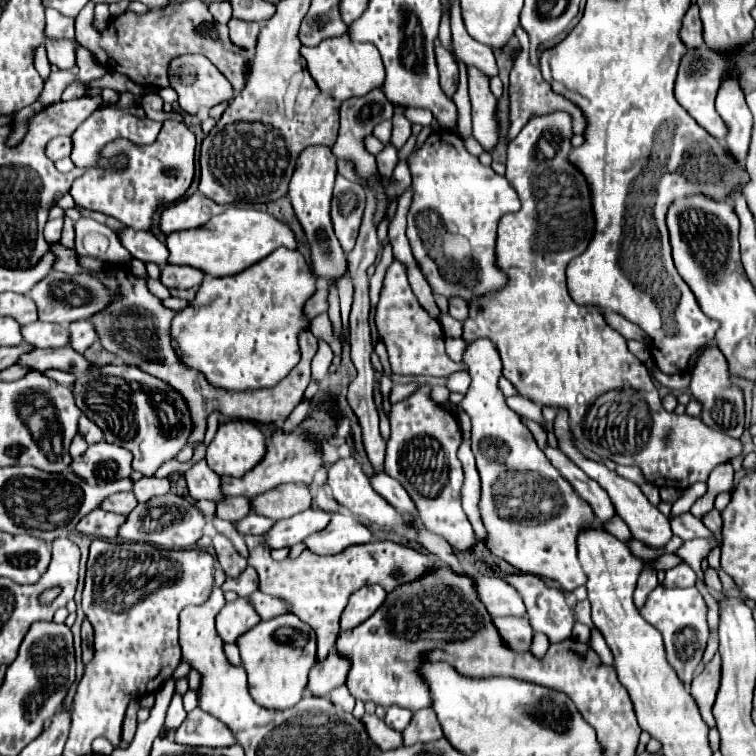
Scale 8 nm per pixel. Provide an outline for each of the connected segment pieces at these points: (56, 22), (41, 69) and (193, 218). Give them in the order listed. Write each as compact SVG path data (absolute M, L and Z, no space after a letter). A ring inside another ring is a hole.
M47 8L47 26L45 26L45 36L49 38L75 38L75 20L63 16L61 12Z
M41 46L41 50L37 50L37 54L35 54L35 68L37 68L37 72L41 74L41 78L43 78L43 82L49 78L49 74L51 74L51 66L49 66L49 60L45 58L45 48Z
M203 194L185 196L183 200L173 202L163 214L161 214L161 232L171 234L177 230L191 230L199 228L205 222L209 222L213 216L221 214L225 208L217 202L205 198Z

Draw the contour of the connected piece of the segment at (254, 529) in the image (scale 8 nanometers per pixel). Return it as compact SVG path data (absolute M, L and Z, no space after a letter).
M249 514L249 518L243 518L239 522L235 522L235 528L239 534L247 536L247 534L267 534L273 528L273 520L271 518L263 518L259 514Z

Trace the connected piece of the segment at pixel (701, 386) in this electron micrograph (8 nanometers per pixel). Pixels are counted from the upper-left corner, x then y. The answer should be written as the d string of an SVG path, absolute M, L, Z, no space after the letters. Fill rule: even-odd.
M707 348L699 358L697 366L691 372L691 394L701 402L701 420L711 426L713 430L719 430L723 434L729 434L733 438L741 438L745 430L745 398L743 390L737 388L731 382L729 376L729 364L719 348Z

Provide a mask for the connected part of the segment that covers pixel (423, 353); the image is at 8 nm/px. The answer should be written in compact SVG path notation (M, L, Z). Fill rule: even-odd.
M397 260L387 268L387 274L383 280L379 304L375 308L375 332L377 332L377 338L387 348L389 364L391 364L394 374L448 377L453 372L467 370L467 366L463 362L455 364L447 356L441 324L435 318L431 318L425 312L425 308L419 304L417 296L413 294L411 286L409 286L407 270Z

